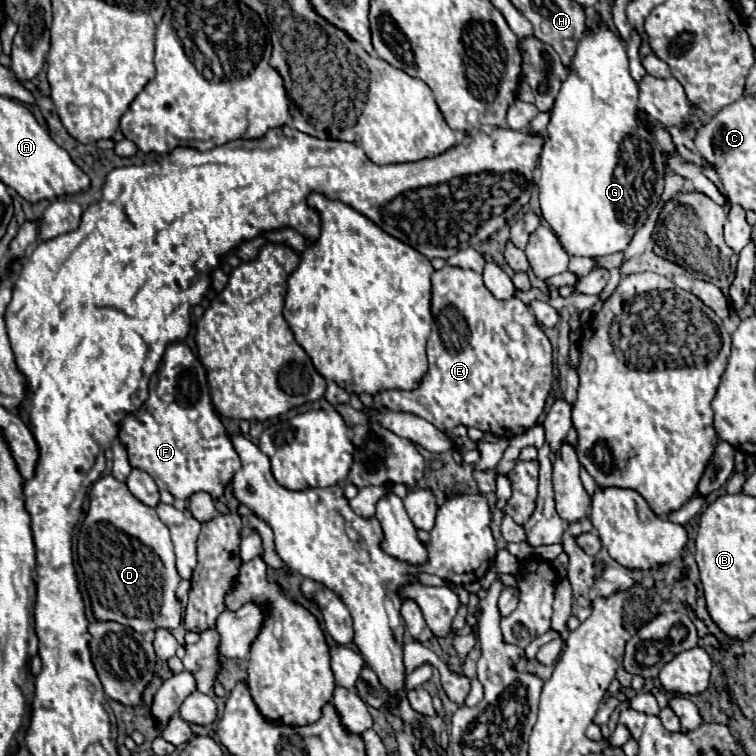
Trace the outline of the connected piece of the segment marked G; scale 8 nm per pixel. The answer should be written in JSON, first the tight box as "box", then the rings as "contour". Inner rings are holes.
{"box":[540,18,664,258],"contour":[[[594,18],[592,28],[584,30],[578,40],[568,76],[550,110],[546,142],[540,154],[540,172],[542,218],[552,226],[564,250],[572,256],[594,258],[624,250],[664,190],[662,148],[658,148],[652,132],[638,122],[638,84],[628,70],[626,46],[600,18]]]}

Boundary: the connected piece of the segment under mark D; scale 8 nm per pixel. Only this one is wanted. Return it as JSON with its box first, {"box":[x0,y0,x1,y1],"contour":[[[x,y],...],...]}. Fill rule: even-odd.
{"box":[78,474,182,634],"contour":[[[110,474],[92,486],[90,510],[82,526],[88,542],[78,546],[78,562],[84,572],[94,616],[130,626],[140,634],[156,628],[178,628],[182,622],[182,606],[176,600],[180,576],[174,564],[170,532],[156,510],[142,504],[130,494],[124,482]],[[130,536],[140,542],[130,542]]]}

